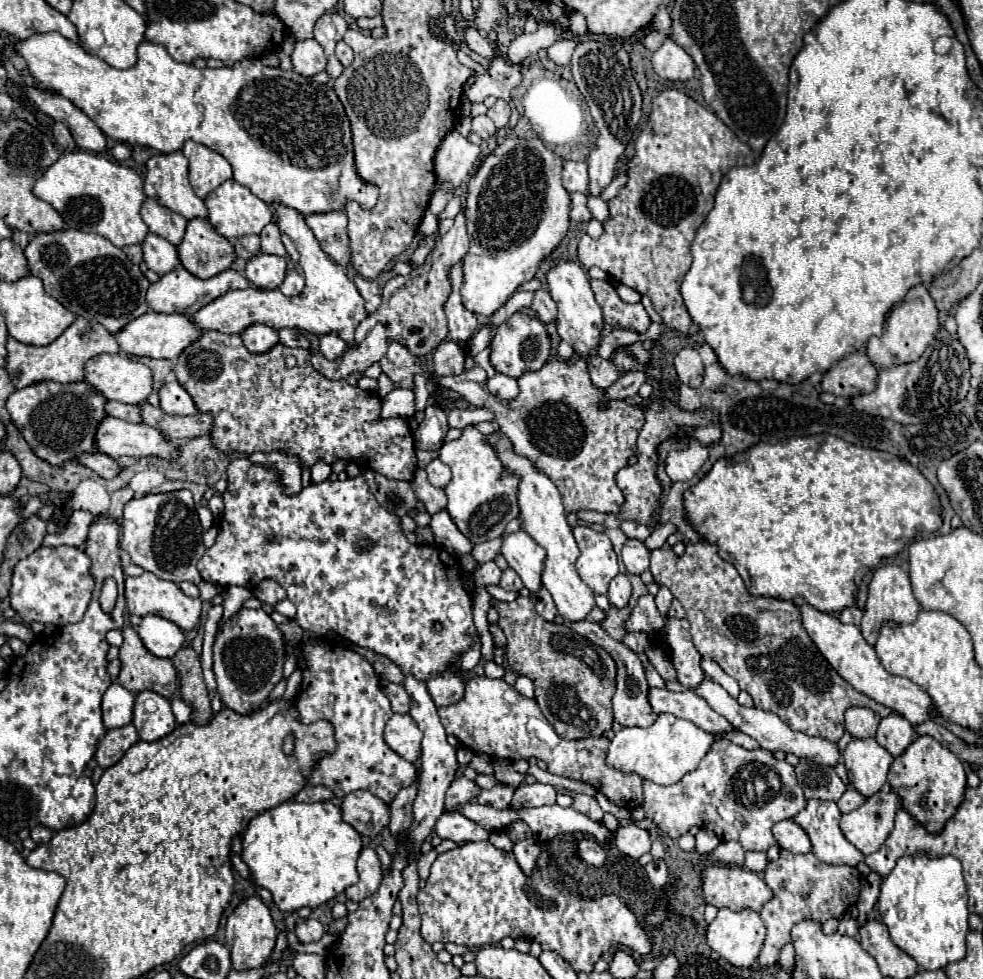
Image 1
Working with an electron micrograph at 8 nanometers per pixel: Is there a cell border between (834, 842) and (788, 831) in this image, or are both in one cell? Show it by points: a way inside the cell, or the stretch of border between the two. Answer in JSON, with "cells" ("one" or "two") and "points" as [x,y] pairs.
{"cells":"two","points":[[792,819],[808,835],[808,838],[810,839],[812,845],[812,851]]}

